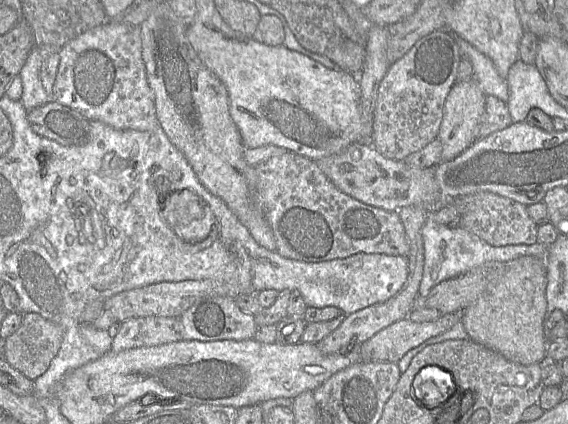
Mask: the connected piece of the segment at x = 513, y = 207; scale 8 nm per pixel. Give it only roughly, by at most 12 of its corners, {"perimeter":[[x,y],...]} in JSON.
{"perimeter":[[491,192],[466,200],[460,228],[488,244],[537,243],[526,205]]}

